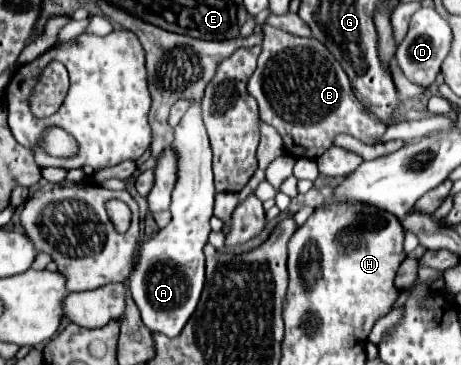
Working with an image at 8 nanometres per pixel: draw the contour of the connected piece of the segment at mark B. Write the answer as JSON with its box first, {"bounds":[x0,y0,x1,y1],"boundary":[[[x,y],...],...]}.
{"bounds":[247,26,387,158],"boundary":[[[263,26],[263,50],[259,56],[259,64],[255,74],[249,78],[247,90],[257,100],[259,106],[259,118],[267,124],[271,124],[283,138],[283,148],[293,158],[319,158],[327,148],[333,146],[333,140],[337,134],[349,134],[365,144],[377,144],[379,138],[385,134],[387,124],[377,120],[373,112],[367,110],[365,104],[361,104],[353,88],[349,84],[347,74],[343,72],[341,64],[327,52],[327,48],[315,40],[315,38],[299,38],[289,32],[283,32],[279,28]]]}

